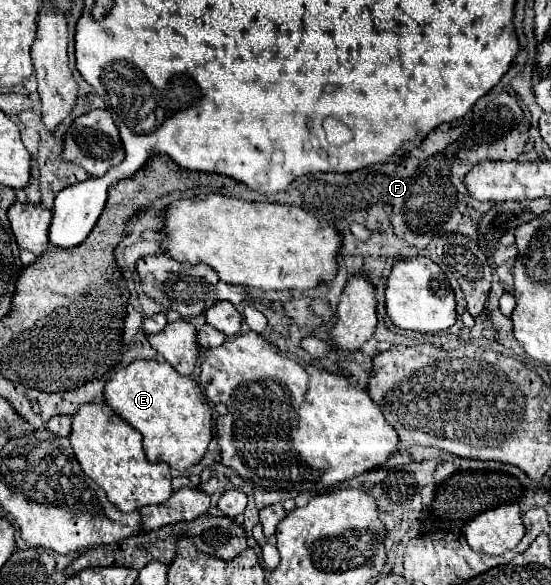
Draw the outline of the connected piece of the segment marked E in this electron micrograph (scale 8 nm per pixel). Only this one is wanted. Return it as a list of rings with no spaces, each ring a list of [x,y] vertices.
[[[137,359],[117,371],[103,391],[103,401],[145,439],[145,457],[151,463],[167,463],[185,471],[207,453],[211,435],[211,407],[191,377],[179,375],[169,363]]]

